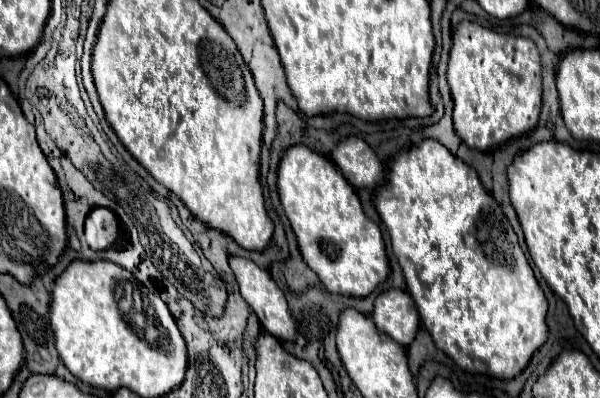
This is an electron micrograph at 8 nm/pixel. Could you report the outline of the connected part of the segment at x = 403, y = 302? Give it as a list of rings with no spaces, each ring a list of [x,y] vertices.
[[[396,288],[386,290],[376,298],[372,320],[380,332],[394,338],[400,346],[408,346],[420,326],[412,296],[406,290]]]

